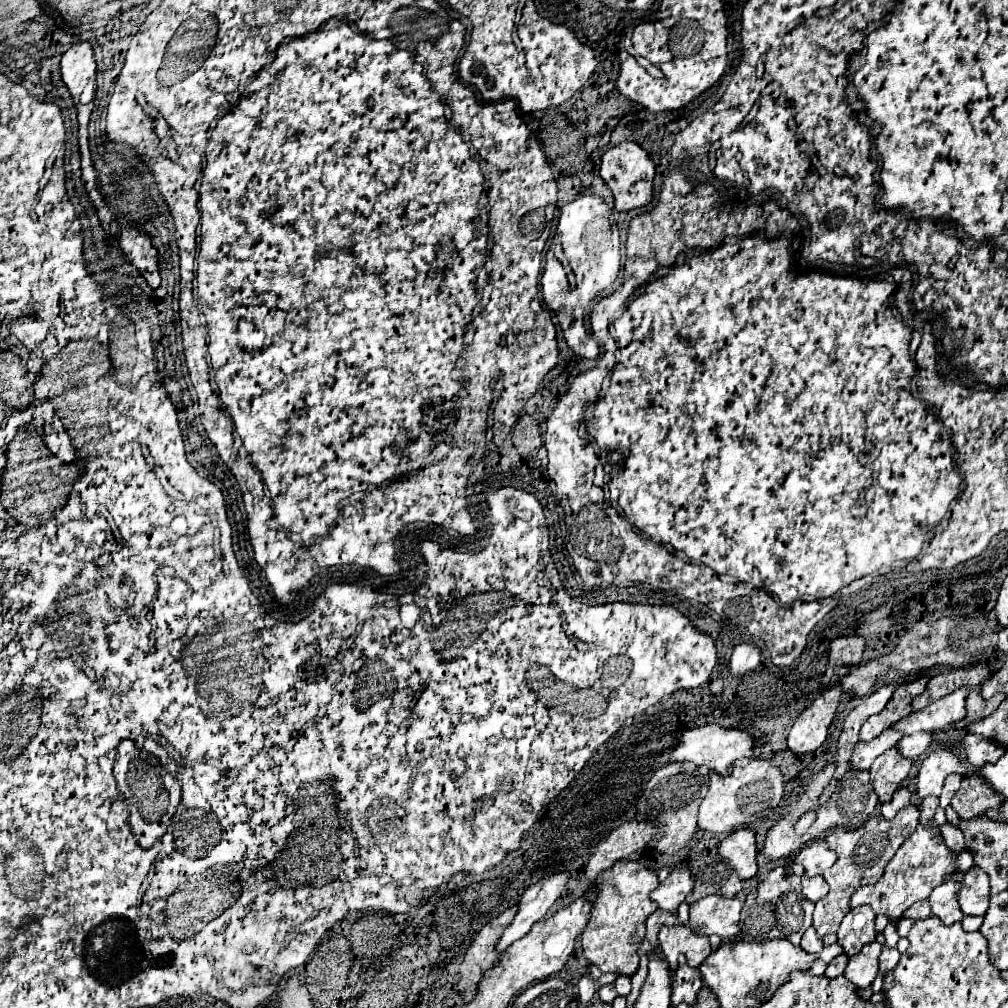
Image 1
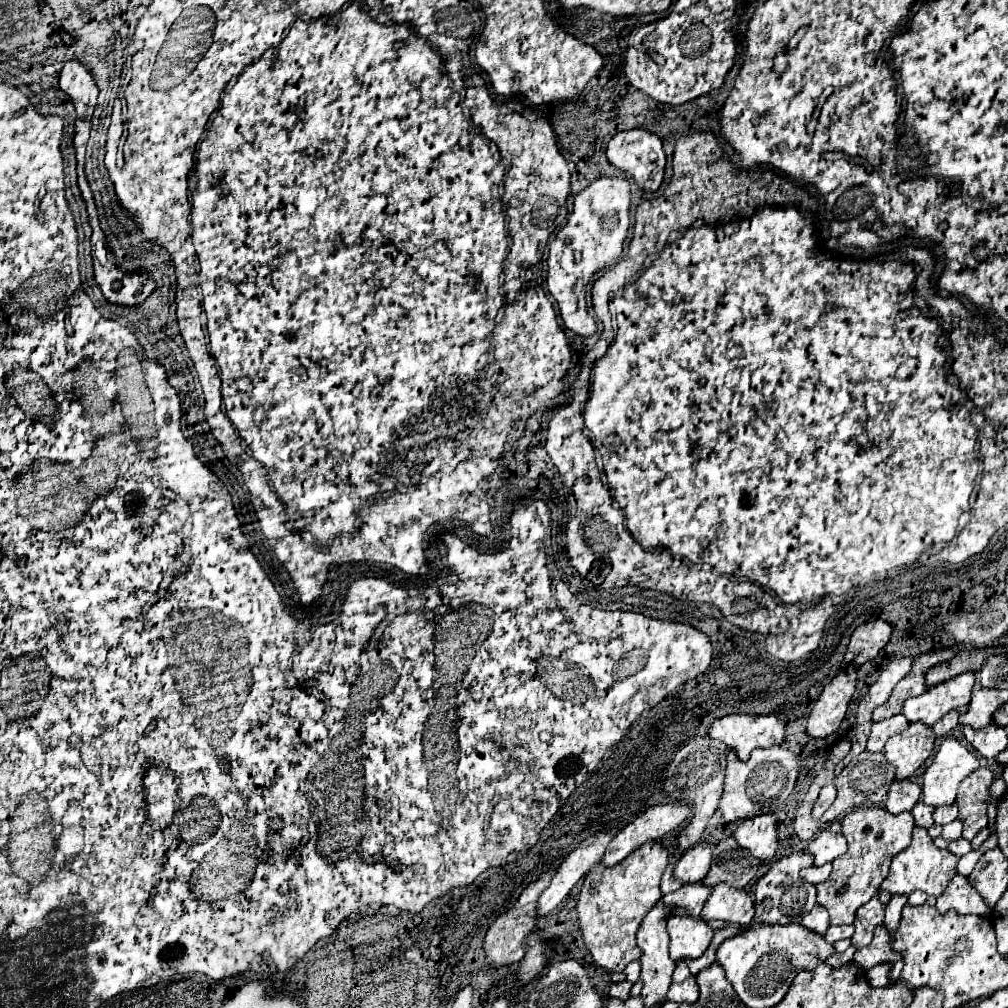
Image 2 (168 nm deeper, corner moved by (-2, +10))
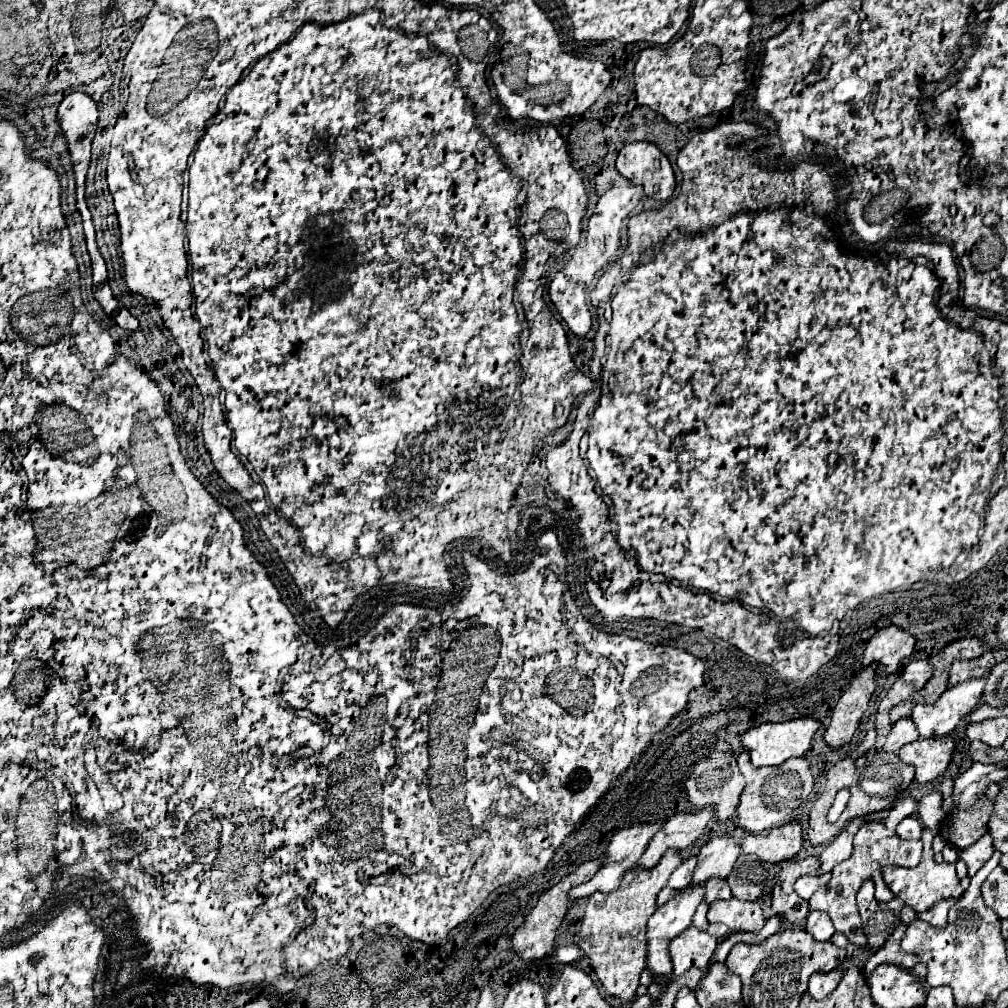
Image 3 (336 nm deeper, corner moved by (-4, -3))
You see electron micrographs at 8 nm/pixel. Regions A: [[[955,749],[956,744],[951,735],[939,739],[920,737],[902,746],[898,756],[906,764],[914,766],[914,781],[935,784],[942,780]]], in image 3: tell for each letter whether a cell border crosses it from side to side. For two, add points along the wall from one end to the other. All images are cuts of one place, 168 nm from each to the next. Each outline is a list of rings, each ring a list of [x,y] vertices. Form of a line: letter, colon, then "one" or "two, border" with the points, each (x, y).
A: one

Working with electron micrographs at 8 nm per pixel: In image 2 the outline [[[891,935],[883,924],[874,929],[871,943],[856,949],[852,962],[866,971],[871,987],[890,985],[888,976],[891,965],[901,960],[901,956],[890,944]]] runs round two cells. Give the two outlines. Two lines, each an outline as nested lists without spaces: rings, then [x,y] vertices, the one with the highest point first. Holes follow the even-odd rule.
[[[883,924],[878,925],[874,929],[871,943],[855,950],[852,962],[867,972],[868,969],[875,968],[875,965],[887,964],[891,966],[901,960],[900,954],[893,951],[890,938],[888,929]]]
[[[887,964],[875,965],[875,968],[868,969],[866,977],[871,987],[884,987],[890,985],[888,976],[891,967]]]

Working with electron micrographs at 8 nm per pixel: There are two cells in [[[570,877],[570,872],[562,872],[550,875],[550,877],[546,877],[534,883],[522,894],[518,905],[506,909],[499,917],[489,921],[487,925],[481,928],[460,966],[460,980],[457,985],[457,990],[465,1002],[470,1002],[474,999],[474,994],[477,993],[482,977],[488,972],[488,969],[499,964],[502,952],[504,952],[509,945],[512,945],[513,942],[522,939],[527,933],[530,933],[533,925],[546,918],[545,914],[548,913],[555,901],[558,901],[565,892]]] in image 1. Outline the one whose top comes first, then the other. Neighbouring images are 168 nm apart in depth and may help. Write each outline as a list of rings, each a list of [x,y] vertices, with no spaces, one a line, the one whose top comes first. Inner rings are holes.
[[[570,872],[556,873],[525,890],[518,903],[517,915],[498,941],[498,952],[504,952],[513,942],[530,933],[533,925],[546,918],[545,914],[565,892],[570,877]]]
[[[518,906],[506,909],[499,917],[489,921],[477,933],[469,947],[460,966],[460,980],[457,985],[457,990],[465,1002],[474,999],[479,983],[488,969],[499,964],[502,952],[498,952],[498,941],[517,915]]]

